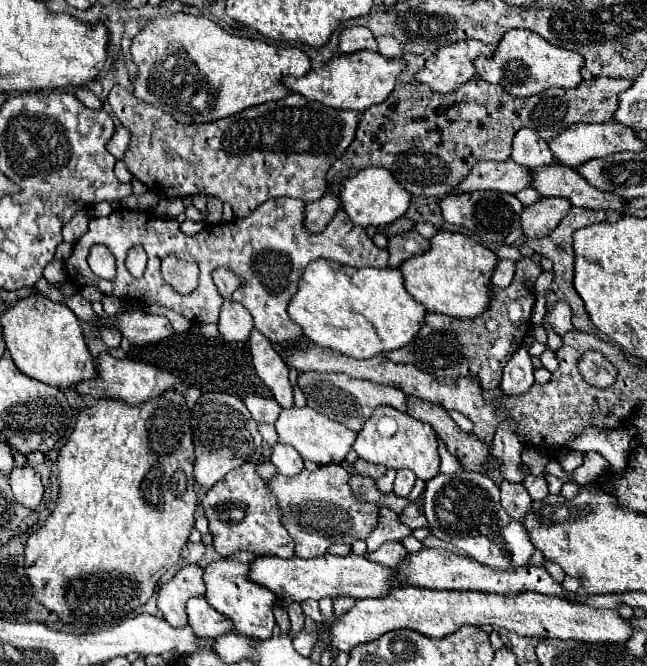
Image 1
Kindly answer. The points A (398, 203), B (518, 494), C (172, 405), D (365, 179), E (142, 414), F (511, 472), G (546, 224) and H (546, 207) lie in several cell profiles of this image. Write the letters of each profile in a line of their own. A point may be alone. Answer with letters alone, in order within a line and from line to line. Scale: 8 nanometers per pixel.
A D
B
C E
F
G H

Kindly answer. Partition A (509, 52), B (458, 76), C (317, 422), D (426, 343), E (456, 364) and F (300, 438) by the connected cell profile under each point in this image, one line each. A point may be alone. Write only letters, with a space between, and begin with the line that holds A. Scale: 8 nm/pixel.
A
B
C F
D E

